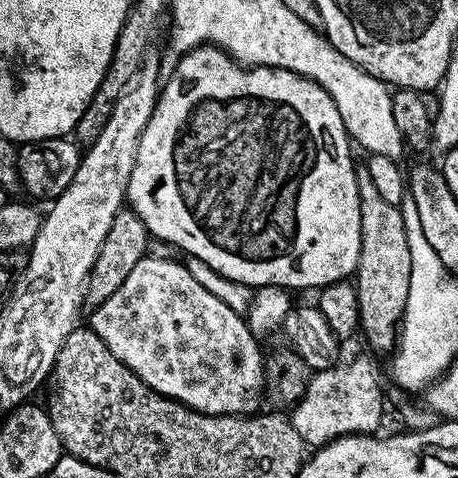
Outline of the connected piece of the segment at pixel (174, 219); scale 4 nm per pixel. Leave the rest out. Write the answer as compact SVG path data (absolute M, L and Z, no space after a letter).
M204 44L198 45L197 48L188 50L184 54L185 57L173 69L173 74L169 77L169 82L164 82L163 88L160 90L157 98L157 106L151 115L151 119L147 123L147 127L143 131L143 135L139 139L139 155L135 155L135 171L131 171L131 179L129 180L129 192L127 194L128 204L134 213L139 215L139 219L143 219L143 223L147 227L150 238L166 241L169 245L174 245L177 249L182 249L183 254L190 257L198 257L207 263L211 268L228 280L238 281L250 287L260 287L265 285L276 285L282 287L286 291L294 291L293 289L313 289L312 291L320 291L325 286L352 278L357 271L359 263L359 251L361 250L361 224L359 223L359 191L357 190L357 171L355 168L355 160L353 161L353 153L349 150L351 146L351 138L349 132L345 129L345 124L341 118L341 112L337 110L335 99L331 99L329 92L319 83L315 83L310 77L304 77L298 73L292 73L289 69L273 69L270 65L254 65L252 67L242 67L238 62L223 49L218 49L216 45Z

